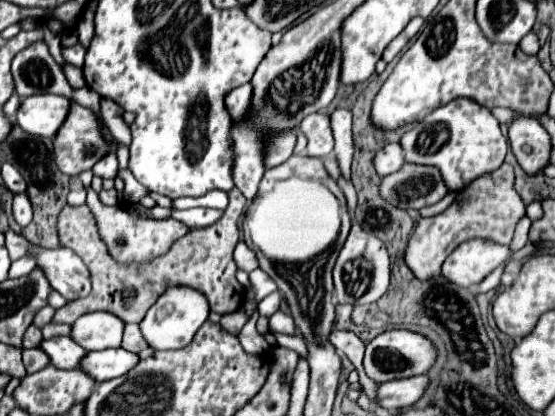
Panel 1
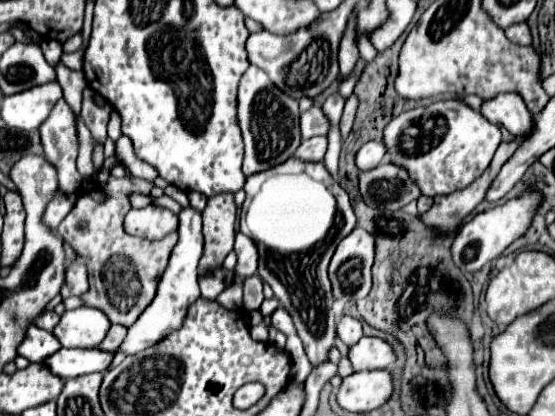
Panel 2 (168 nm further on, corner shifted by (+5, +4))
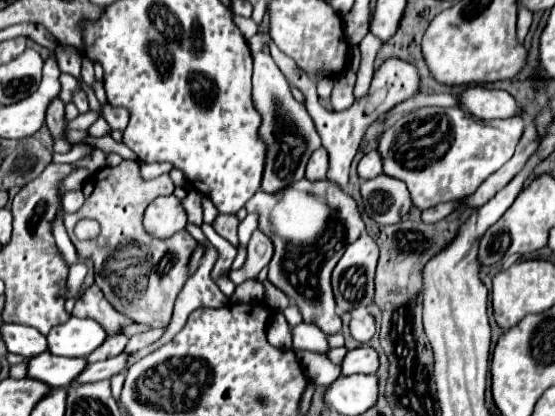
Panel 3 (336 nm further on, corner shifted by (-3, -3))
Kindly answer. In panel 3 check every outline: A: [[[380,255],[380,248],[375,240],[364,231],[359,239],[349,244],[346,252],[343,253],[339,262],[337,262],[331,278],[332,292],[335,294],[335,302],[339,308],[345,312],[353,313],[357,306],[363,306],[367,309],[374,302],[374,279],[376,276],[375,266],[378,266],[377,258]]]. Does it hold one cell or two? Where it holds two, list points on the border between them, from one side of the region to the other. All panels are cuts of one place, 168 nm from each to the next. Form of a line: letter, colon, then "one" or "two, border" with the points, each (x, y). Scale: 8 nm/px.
A: one

